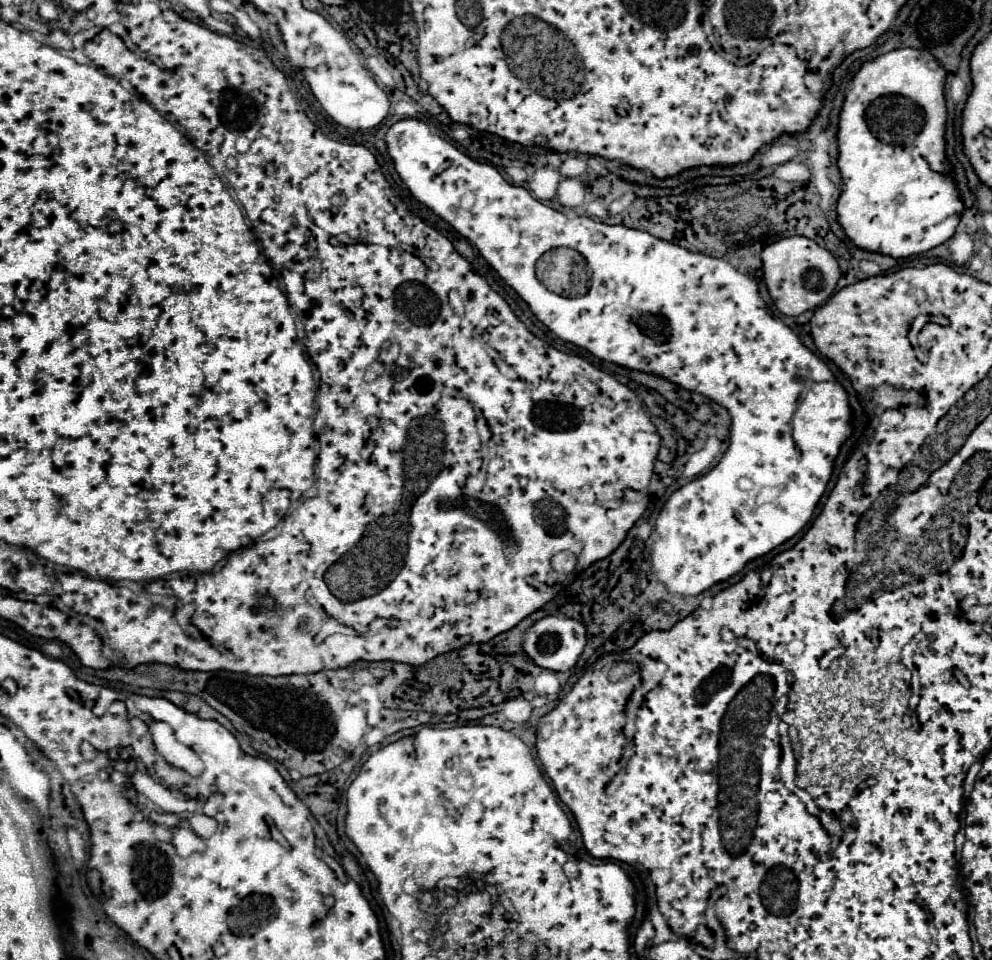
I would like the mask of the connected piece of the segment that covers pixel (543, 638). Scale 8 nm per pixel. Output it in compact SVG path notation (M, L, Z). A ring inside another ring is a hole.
M544 616L542 620L532 624L532 628L526 632L526 638L524 638L526 654L540 668L548 668L548 670L556 670L556 672L570 670L576 664L576 660L580 658L584 646L586 646L584 624L574 618L568 618L568 616Z

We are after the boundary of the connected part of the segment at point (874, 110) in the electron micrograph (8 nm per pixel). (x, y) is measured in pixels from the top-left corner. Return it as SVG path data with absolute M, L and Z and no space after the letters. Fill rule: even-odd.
M900 48L892 50L886 54L876 56L874 60L868 60L862 64L862 68L854 74L850 88L846 92L842 110L840 110L840 120L838 120L838 170L842 176L844 190L838 196L838 222L844 230L844 234L862 250L866 252L878 252L884 256L892 258L908 258L912 254L922 254L928 252L940 244L944 244L956 230L960 214L962 214L962 202L958 188L952 178L944 176L944 168L948 168L946 158L944 158L944 124L946 124L946 104L944 104L944 78L946 70L936 62L936 58L928 50L916 50L916 48Z

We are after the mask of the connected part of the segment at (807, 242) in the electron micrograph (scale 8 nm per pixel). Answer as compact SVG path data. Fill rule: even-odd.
M806 236L782 238L762 252L762 270L766 288L776 304L776 308L786 316L798 316L806 310L820 306L836 288L840 278L840 268L836 258L814 240Z

